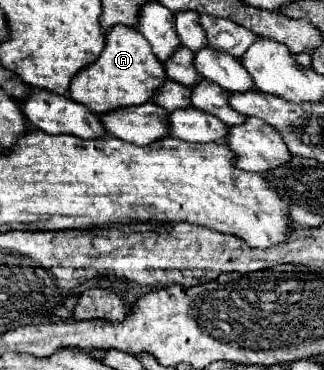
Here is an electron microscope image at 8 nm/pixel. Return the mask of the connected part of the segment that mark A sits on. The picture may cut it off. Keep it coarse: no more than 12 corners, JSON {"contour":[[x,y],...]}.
{"contour":[[107,33],[69,97],[95,115],[153,101],[167,73],[143,35]]}

